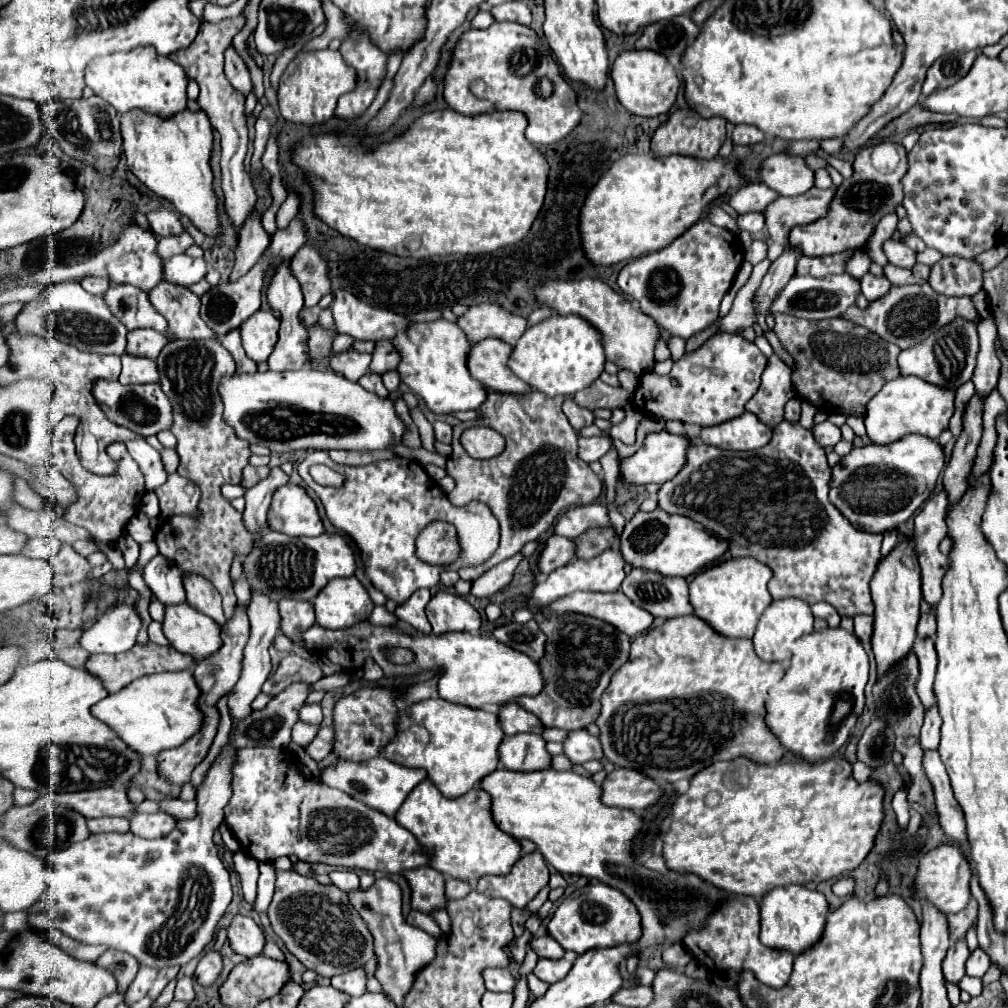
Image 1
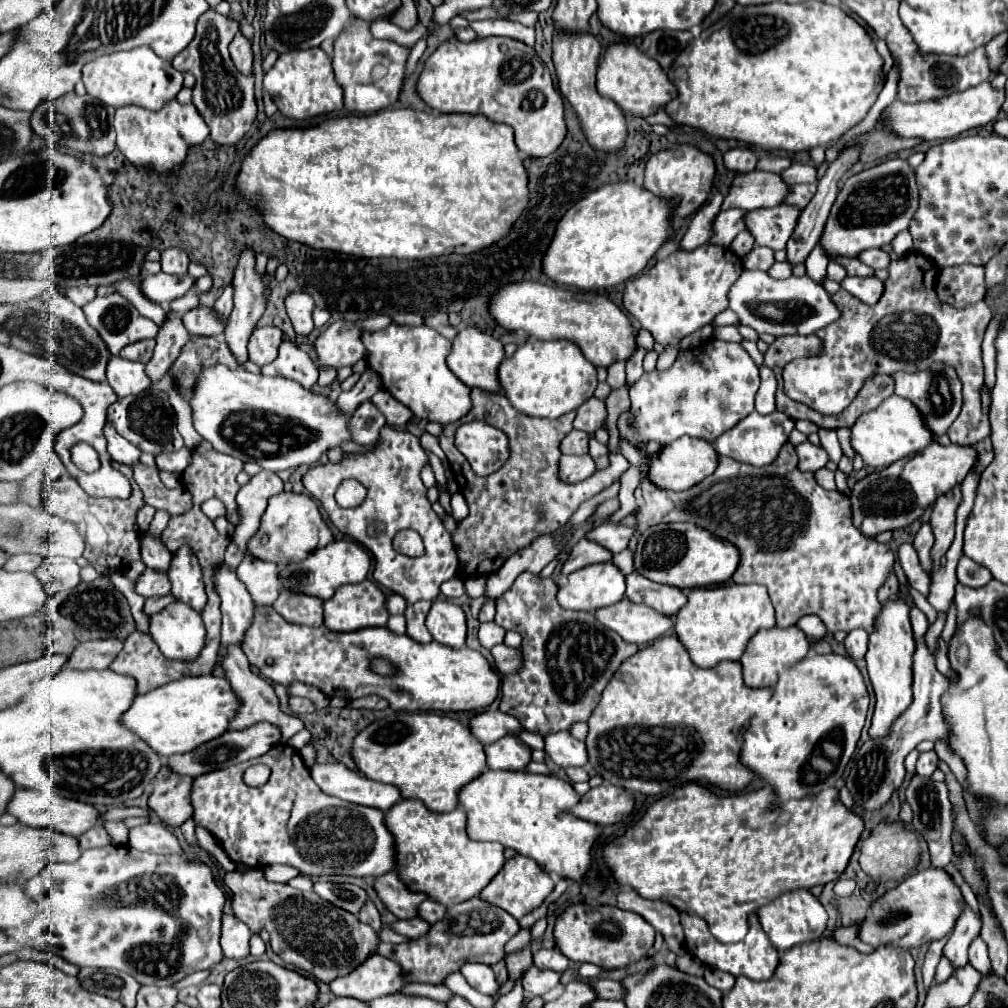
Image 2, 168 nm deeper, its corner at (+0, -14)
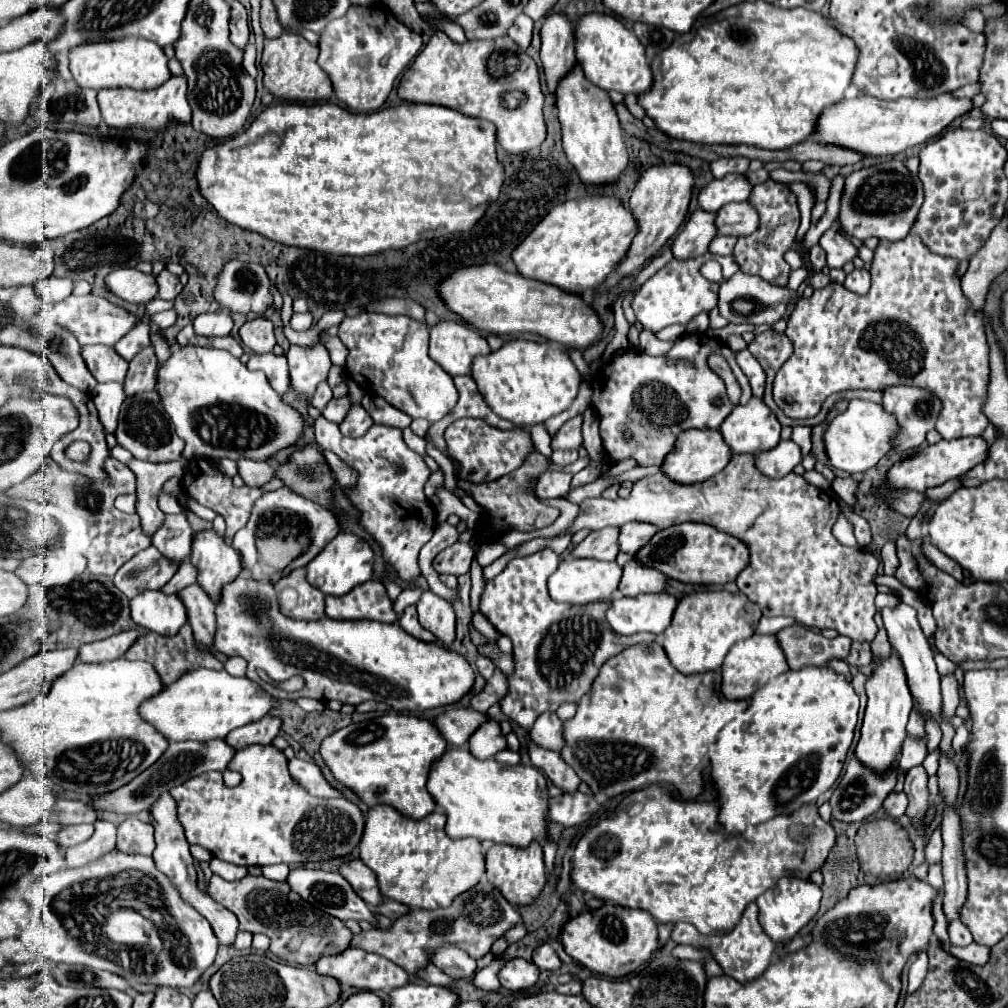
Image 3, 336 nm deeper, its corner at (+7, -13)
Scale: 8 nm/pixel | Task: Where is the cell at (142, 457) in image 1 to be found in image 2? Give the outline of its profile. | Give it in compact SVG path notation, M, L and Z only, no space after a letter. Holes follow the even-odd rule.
M106 422L104 436L106 436L106 442L108 442L108 454L112 456L112 460L128 464L128 466L138 462L142 452L136 446L132 446L128 440L124 440L120 434L116 434L112 422Z

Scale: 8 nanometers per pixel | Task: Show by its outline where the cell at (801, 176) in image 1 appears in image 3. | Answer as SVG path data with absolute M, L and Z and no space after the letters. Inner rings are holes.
M731 173L723 179L713 179L699 193L699 207L705 211L719 211L727 203L747 201L753 193L753 183L743 173Z

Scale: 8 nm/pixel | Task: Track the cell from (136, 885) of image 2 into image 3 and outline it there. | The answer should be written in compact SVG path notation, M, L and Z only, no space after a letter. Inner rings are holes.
M113 849L83 867L61 869L39 877L23 893L23 899L31 905L31 909L27 929L19 935L19 939L37 957L45 957L53 963L87 965L111 971L129 983L191 987L203 971L213 965L217 955L219 943L209 921L181 897L173 881L155 867L153 857Z

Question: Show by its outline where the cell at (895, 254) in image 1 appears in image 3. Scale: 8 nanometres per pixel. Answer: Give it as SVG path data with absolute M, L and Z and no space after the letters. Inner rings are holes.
M835 229L825 231L825 235L819 239L819 245L827 253L829 269L841 269L845 263L851 263L859 255L857 247Z

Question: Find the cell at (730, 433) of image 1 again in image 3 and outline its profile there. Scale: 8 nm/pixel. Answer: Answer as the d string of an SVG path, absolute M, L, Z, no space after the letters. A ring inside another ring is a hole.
M755 397L749 405L739 405L719 427L733 453L763 453L775 449L781 425L771 409Z

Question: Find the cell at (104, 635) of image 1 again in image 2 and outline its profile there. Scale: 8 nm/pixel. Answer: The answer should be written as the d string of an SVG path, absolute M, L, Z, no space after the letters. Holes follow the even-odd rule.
M168 594L168 596L164 596L164 598L148 598L148 600L146 600L146 606L144 606L144 610L146 610L146 614L150 616L150 614L154 614L154 612L162 610L164 606L172 604L174 600L176 600L176 598L174 598L174 594Z

